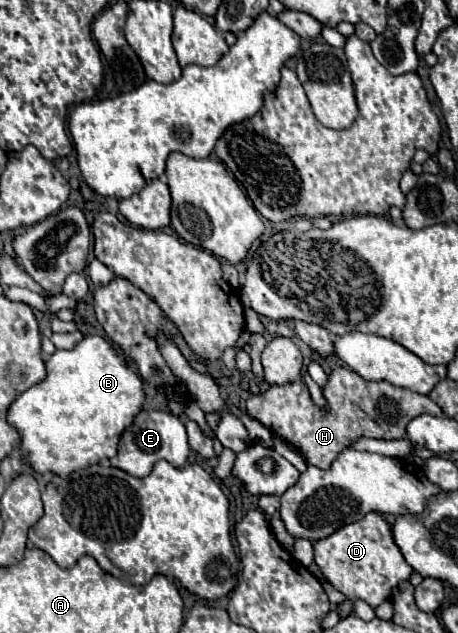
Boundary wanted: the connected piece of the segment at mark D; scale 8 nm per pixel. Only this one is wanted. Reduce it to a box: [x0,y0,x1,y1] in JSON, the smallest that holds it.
[315,513,415,617]

